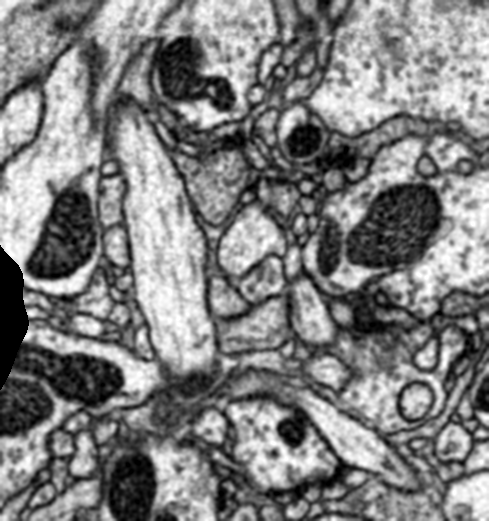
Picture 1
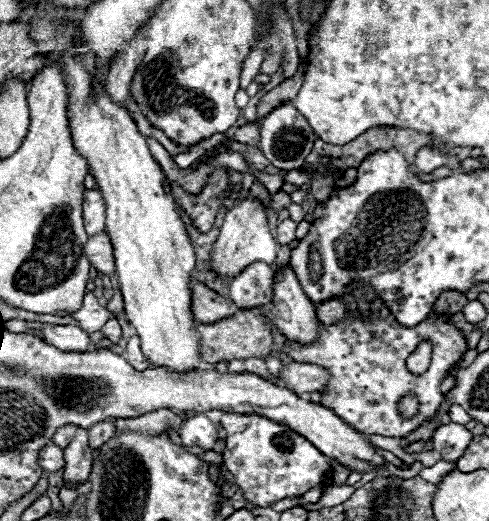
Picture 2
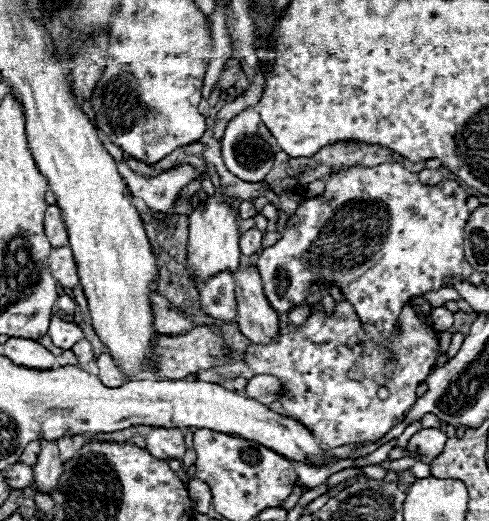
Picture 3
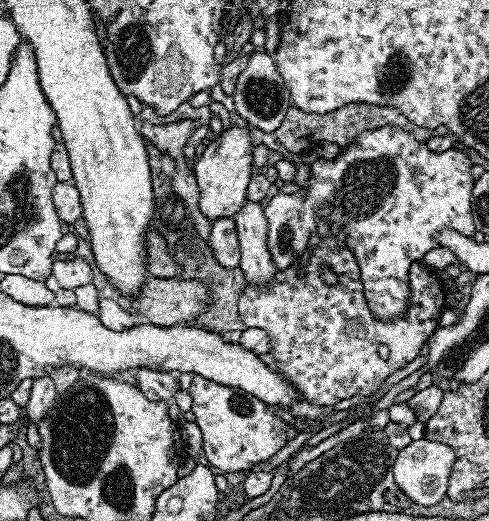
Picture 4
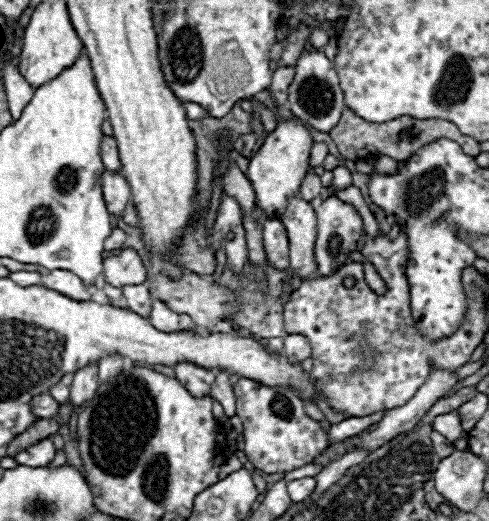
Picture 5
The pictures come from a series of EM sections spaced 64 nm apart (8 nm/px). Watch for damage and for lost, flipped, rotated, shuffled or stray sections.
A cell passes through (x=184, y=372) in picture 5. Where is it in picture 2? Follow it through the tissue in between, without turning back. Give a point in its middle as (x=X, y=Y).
(x=198, y=432)

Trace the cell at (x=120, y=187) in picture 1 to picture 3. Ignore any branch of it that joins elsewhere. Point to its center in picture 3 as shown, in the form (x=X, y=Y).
(x=55, y=228)

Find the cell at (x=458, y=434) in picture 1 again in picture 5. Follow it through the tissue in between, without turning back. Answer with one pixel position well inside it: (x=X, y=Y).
(x=474, y=410)

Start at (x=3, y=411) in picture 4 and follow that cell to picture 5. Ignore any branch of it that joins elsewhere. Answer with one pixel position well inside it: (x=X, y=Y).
(x=43, y=406)

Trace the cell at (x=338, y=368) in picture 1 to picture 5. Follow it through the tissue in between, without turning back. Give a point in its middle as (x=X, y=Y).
(x=296, y=348)

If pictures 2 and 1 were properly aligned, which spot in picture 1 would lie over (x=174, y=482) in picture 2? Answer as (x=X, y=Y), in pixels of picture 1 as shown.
(x=180, y=472)

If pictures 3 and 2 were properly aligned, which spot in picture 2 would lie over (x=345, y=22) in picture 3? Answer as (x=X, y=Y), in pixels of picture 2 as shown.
(x=386, y=12)

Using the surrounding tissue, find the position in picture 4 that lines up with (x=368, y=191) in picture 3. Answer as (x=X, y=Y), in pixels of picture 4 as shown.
(x=377, y=150)

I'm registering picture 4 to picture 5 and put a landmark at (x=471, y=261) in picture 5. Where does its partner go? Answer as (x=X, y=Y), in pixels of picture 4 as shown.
(x=423, y=250)

